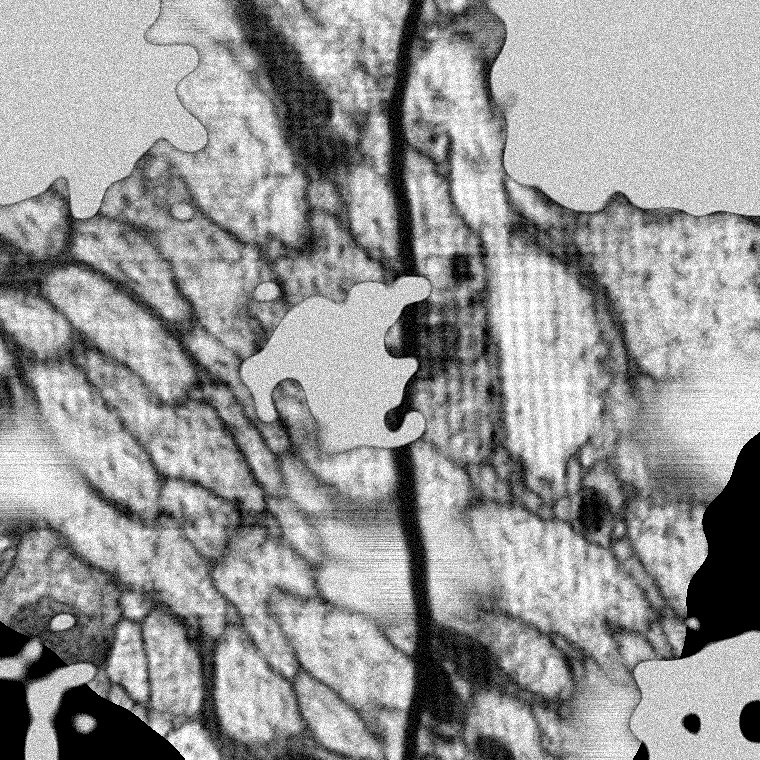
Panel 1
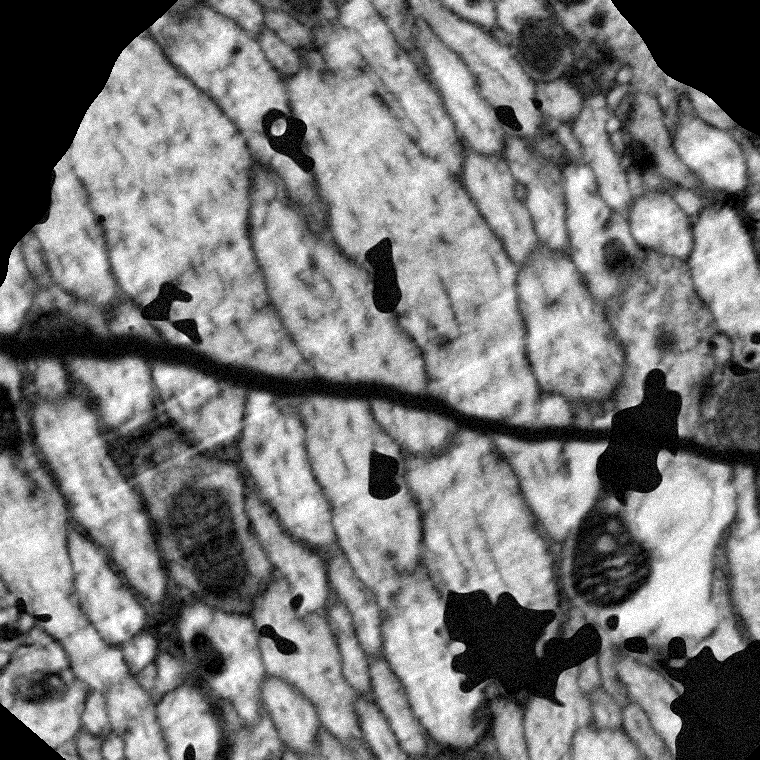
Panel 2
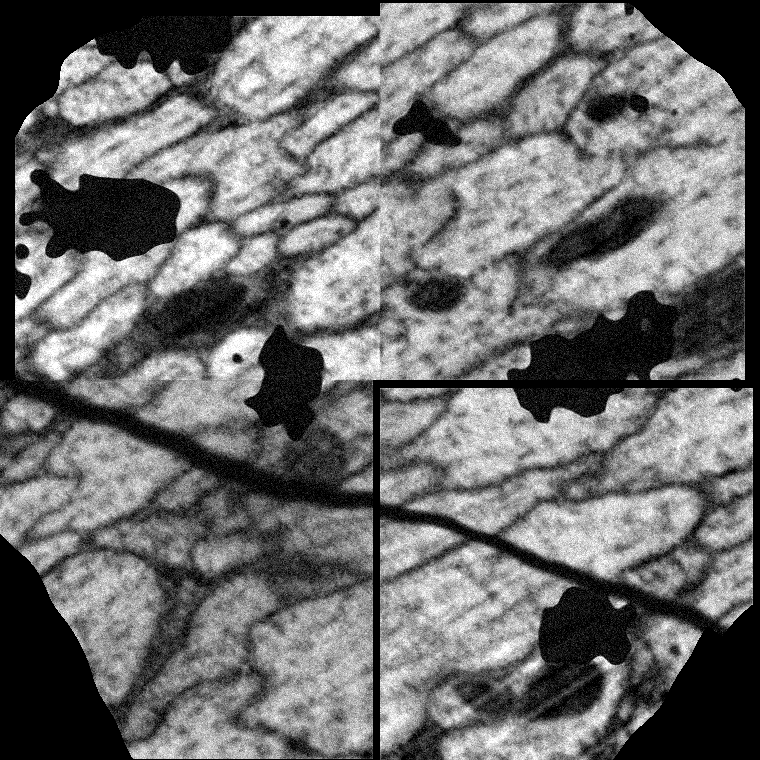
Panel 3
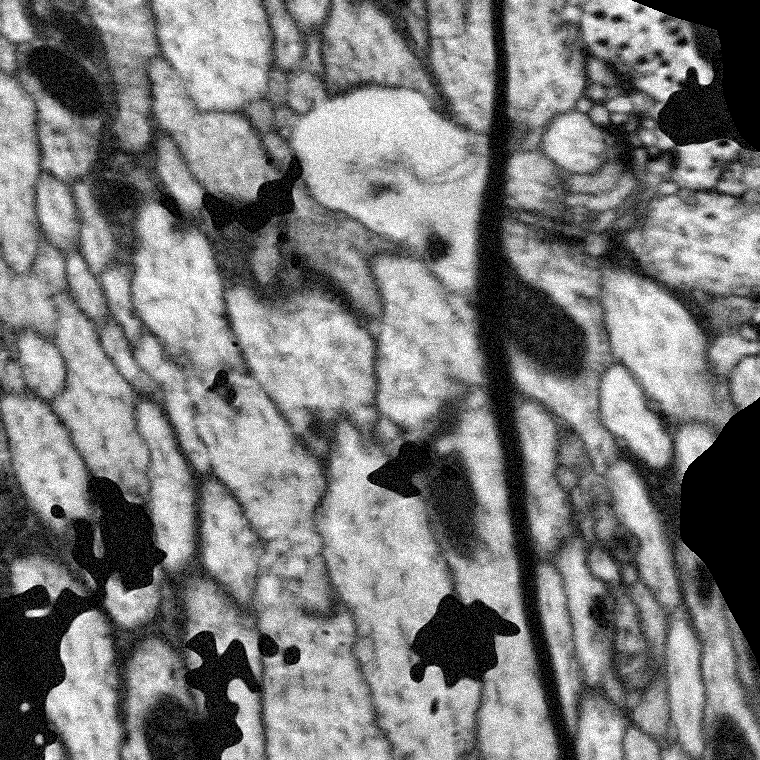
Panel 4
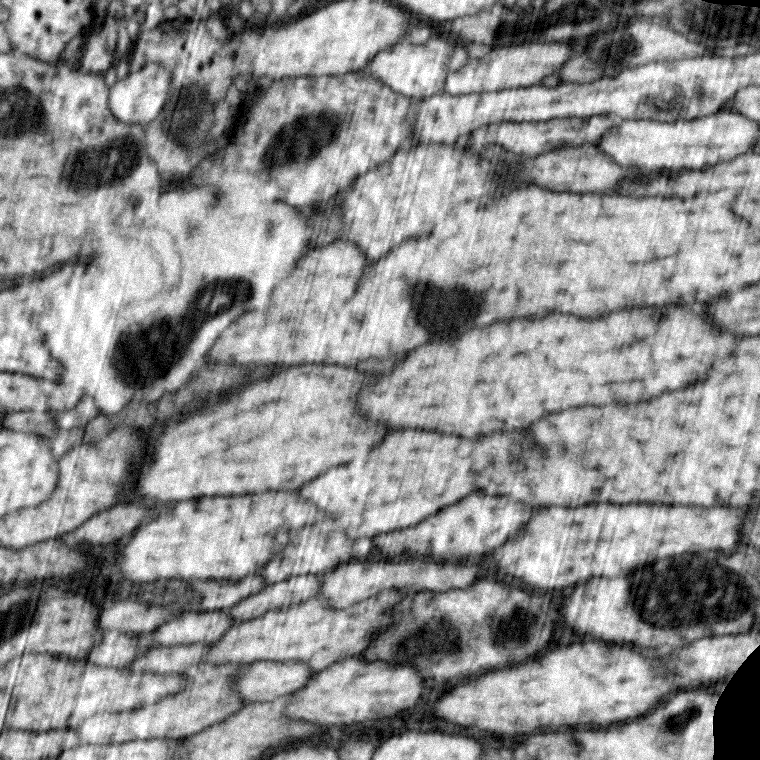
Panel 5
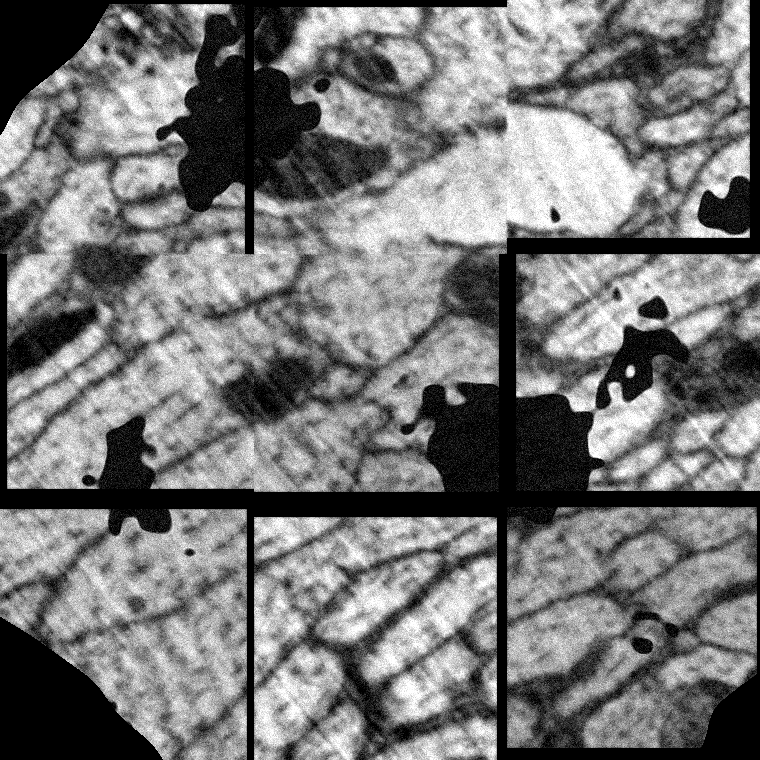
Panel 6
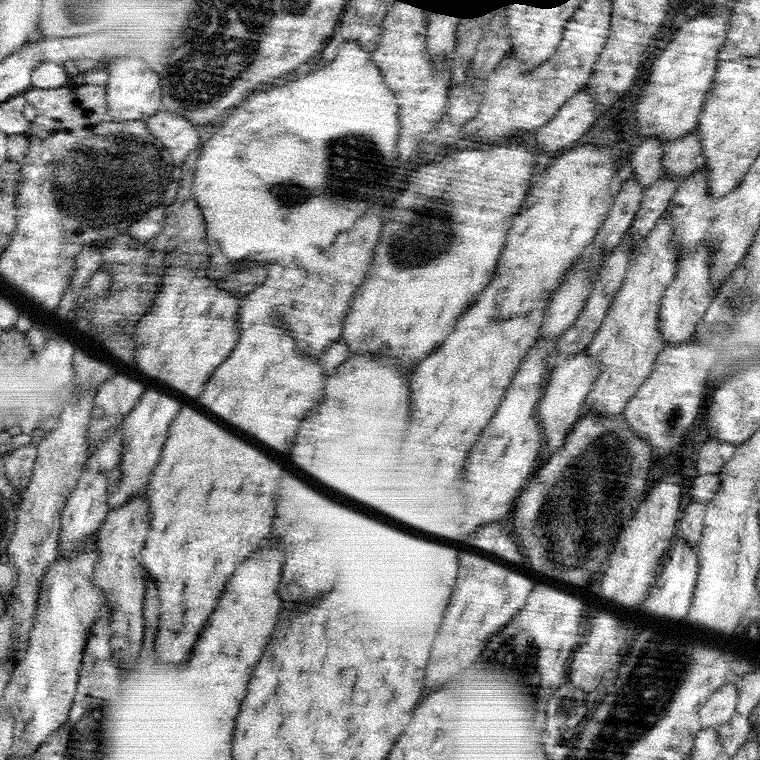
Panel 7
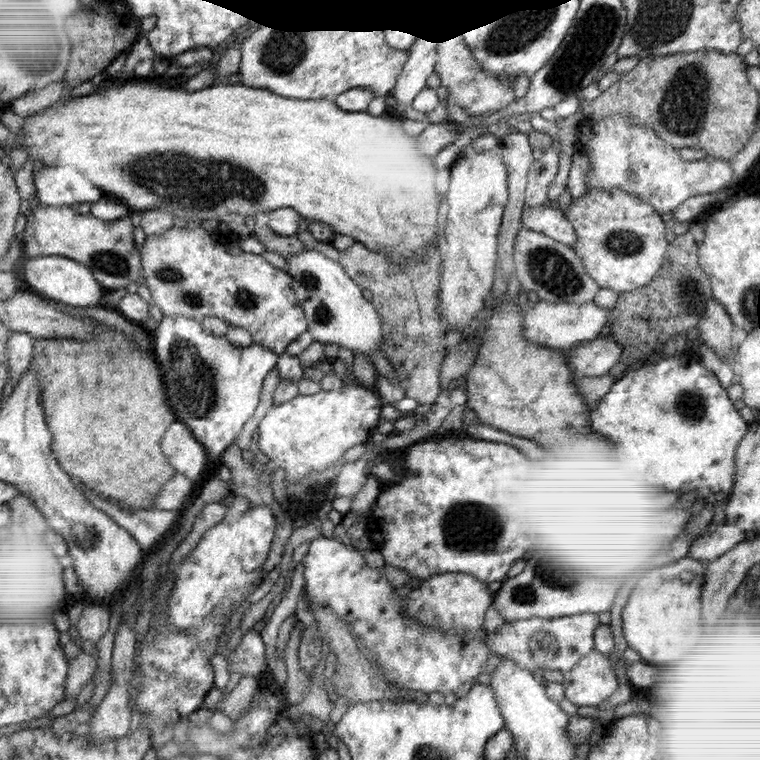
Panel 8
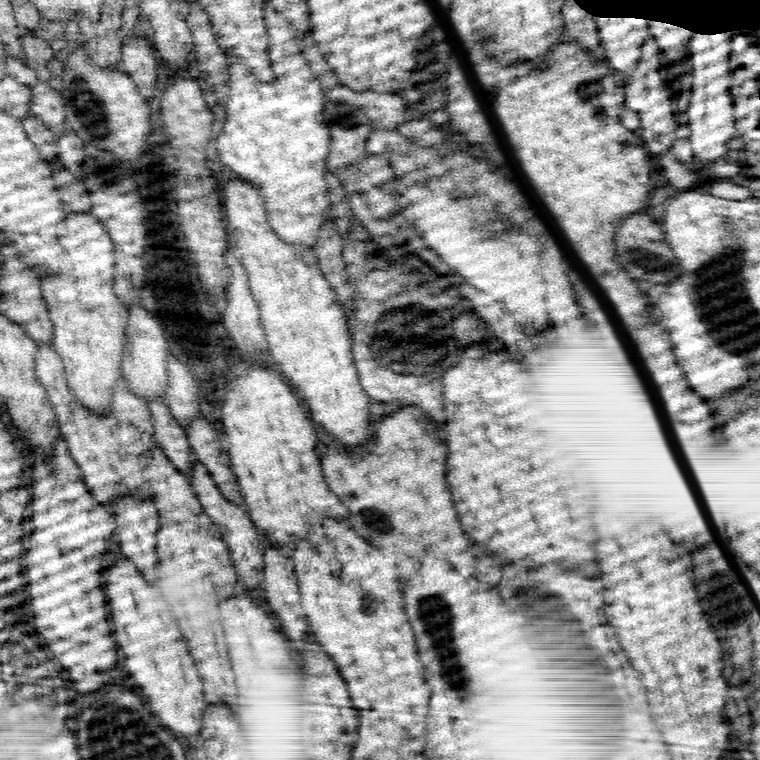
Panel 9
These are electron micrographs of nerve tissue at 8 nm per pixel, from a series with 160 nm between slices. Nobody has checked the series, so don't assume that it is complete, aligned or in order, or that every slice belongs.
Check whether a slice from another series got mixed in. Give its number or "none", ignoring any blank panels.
8

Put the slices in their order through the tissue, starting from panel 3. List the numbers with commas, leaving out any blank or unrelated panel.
3, 9, 1, 6, 4, 5, 2, 7

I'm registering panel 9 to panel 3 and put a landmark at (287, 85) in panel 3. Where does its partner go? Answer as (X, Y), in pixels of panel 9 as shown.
(100, 577)

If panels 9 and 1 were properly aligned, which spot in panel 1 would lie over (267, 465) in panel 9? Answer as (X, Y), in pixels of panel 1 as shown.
(290, 399)

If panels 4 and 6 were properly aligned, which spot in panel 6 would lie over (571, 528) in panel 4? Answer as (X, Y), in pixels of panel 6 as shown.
(164, 267)

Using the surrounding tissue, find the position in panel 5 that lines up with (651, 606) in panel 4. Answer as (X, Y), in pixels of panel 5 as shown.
(628, 70)

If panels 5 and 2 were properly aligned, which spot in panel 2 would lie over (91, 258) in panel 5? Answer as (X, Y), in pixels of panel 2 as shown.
(709, 539)

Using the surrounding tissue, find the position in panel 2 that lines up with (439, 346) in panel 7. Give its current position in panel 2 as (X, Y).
(433, 535)

